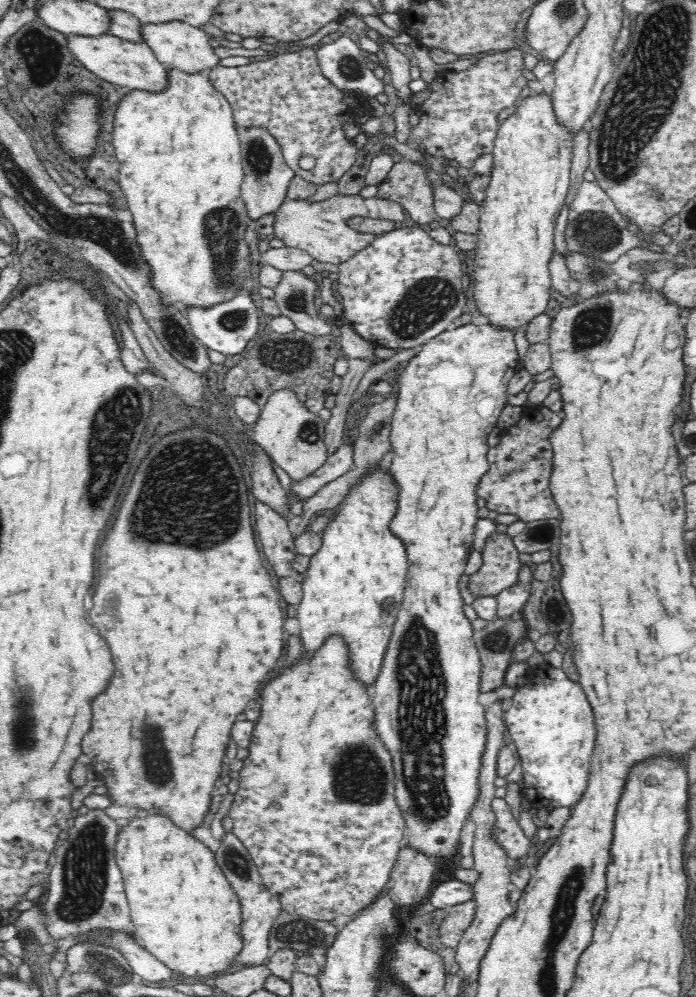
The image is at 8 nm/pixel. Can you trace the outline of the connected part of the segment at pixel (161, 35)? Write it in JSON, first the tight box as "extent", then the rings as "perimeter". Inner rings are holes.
{"extent":[141,21,220,74],"perimeter":[[[170,21],[167,23],[141,23],[141,35],[157,59],[166,69],[180,69],[188,74],[195,72],[208,73],[218,66],[220,59],[214,53],[214,48],[208,43],[209,35],[202,28],[182,21]]]}

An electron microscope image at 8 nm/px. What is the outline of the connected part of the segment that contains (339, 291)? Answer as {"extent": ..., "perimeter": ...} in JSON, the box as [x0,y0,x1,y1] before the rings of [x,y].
{"extent":[335,226,467,348],"perimeter":[[[418,226],[397,228],[376,238],[351,259],[337,265],[335,293],[343,304],[342,318],[360,336],[386,348],[414,348],[452,327],[452,321],[467,312],[466,295],[462,288],[462,262],[456,250],[434,240]]]}

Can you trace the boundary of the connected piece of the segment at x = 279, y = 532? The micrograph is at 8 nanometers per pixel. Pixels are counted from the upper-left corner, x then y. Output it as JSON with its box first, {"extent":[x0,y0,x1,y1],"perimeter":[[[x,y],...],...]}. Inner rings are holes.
{"extent":[254,500,297,579],"perimeter":[[[261,500],[254,504],[254,526],[260,537],[264,555],[278,579],[295,576],[293,563],[297,556],[287,519]]]}

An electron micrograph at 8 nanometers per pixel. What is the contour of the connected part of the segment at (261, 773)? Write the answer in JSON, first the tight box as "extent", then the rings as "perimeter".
{"extent":[228,636,405,921],"perimeter":[[[328,636],[328,640],[313,655],[304,655],[298,662],[294,662],[290,668],[284,668],[278,676],[274,676],[268,684],[264,684],[262,698],[262,710],[254,724],[254,736],[248,746],[248,756],[244,762],[244,768],[240,770],[240,788],[234,794],[228,810],[228,815],[233,820],[233,834],[248,849],[249,855],[258,867],[262,882],[272,891],[275,898],[280,901],[281,910],[294,913],[317,921],[336,920],[338,916],[354,918],[360,912],[368,910],[376,896],[387,886],[390,880],[390,872],[394,868],[399,850],[404,844],[405,822],[400,807],[396,805],[394,796],[394,768],[392,768],[392,756],[380,744],[380,738],[376,730],[372,728],[375,722],[375,712],[371,705],[370,688],[364,687],[350,669],[348,663],[348,647],[341,636]]]}

